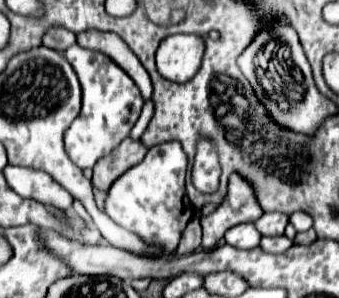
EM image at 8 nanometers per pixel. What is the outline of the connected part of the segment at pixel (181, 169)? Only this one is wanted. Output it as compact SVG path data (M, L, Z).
M166 142L150 148L140 164L128 168L128 172L112 182L106 192L104 212L118 226L138 234L142 240L160 244L166 256L174 254L180 234L194 214L194 208L186 198L186 168L188 158L178 142Z

